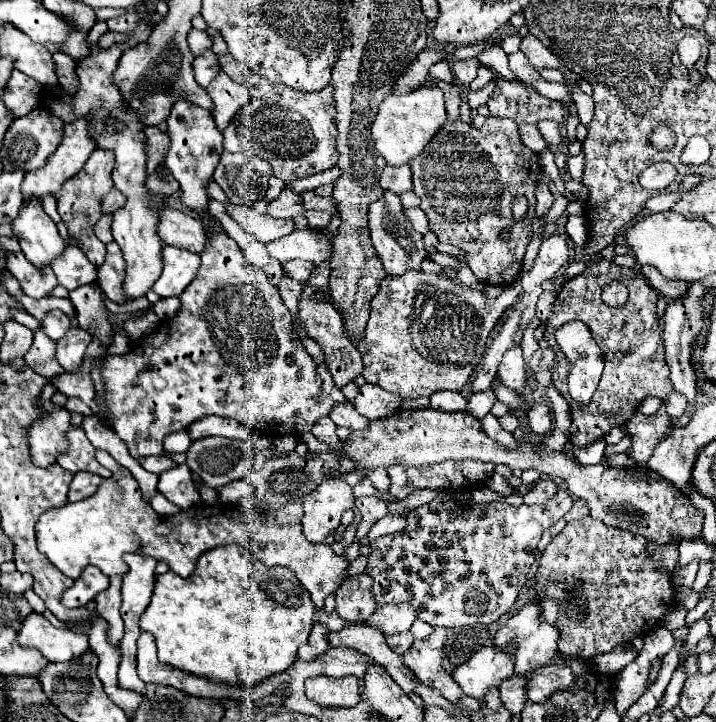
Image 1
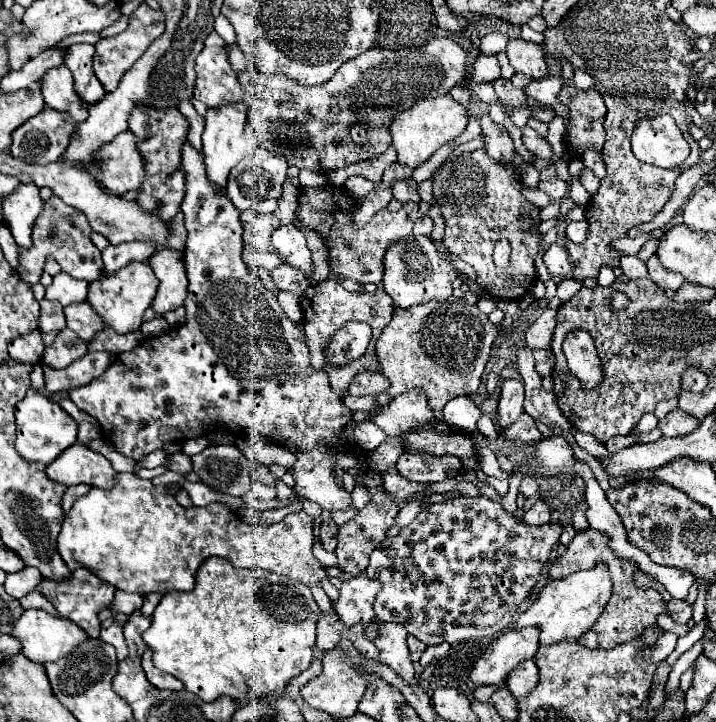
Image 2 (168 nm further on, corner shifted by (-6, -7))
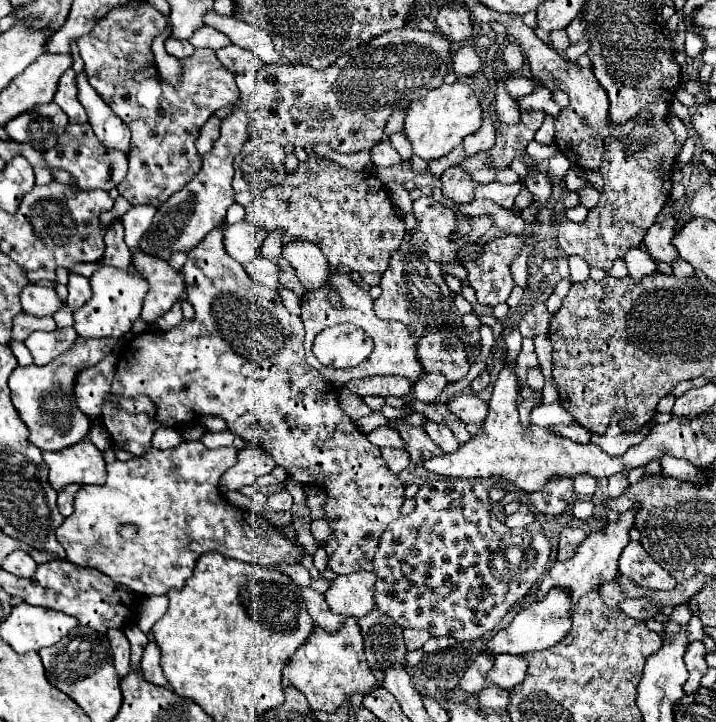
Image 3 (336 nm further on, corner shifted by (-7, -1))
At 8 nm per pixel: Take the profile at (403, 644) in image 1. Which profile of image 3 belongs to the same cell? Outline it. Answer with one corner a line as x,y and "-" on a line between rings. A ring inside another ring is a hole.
404,629
404,641
406,641
406,649
408,649
408,651
416,651
416,649
420,649
428,639
430,639
430,633
428,633
428,631

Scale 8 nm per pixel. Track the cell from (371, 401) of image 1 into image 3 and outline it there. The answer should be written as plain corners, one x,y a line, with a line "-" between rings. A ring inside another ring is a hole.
424,373
422,377
418,377
414,381
412,397
422,403
432,403
446,385
448,385
448,381
446,381
446,377
440,377
440,373

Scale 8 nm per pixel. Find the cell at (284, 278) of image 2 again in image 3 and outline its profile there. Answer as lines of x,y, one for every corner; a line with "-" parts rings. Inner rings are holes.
258,257
256,261
250,261
246,265
246,269
258,283
262,283
266,287
272,287
272,289
276,289
276,283
278,283
278,279
282,275
282,269
278,267
278,263
270,261
266,257

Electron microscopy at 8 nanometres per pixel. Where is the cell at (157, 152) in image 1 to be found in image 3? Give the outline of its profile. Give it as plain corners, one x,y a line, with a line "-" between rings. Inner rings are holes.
68,123
68,129
62,133
58,145
46,151
46,161
48,165
60,167
72,173
78,187
86,191
88,189
110,191
120,185
120,181
126,177
126,171
128,171
128,155
124,151
106,149
104,145
100,145
90,123

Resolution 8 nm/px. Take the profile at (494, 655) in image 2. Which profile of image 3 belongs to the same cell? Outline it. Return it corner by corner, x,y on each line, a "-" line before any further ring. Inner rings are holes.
552,589
544,601
540,603
532,603
526,609
522,609
514,621
498,631
486,645
486,653
494,659
500,653
512,653
512,655
522,655
522,653
530,653
530,651
538,651
538,649
548,649
552,645
556,645
570,629
570,617
568,617
568,593
564,593
562,589

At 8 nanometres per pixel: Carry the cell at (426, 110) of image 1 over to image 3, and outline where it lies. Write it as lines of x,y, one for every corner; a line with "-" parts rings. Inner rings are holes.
452,83
452,85
440,85
432,89
426,97
414,101
406,109
404,119
404,135
412,143
414,155
420,155
426,161
438,159
446,153
450,153
456,145
464,141
466,135
472,135
482,125
482,109
478,105
478,99
474,91
464,83

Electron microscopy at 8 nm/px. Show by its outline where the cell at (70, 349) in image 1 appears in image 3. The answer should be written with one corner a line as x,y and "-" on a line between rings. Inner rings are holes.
64,327
64,329
54,329
50,333
46,333
46,331
34,331
24,341
24,345
32,353
36,365
48,365
58,355
62,355
64,351
68,351
74,345
76,339
78,339
76,329
74,327

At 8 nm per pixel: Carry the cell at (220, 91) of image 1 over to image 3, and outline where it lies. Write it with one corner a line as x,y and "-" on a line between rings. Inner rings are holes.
236,105
234,113
222,119
220,137
214,141
212,151
202,159
202,169
198,171
198,175
184,189
180,189
180,193
176,193
176,197
172,197
172,201
168,201
164,209
158,209
150,235
146,235
140,241
140,249
144,253
164,257
168,261
170,255
176,251
188,253
188,249
196,247
198,241
204,239
204,235
208,235
216,225
222,223
226,209
234,203
232,161
242,151
246,141
248,141
248,117
246,111
240,105

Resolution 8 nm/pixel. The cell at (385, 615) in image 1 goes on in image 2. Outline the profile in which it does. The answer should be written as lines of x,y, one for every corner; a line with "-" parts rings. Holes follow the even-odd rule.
379,623
379,637
375,645
379,647
379,661
389,665
399,677
403,677
411,687
417,687
413,663
405,643
407,631
397,623

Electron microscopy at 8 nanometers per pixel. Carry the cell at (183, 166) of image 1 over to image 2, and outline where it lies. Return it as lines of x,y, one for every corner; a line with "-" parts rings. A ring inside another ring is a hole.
189,143
183,147
183,169
185,169
187,189
185,189
185,199
183,199
181,209
183,209
183,213
185,213
185,227
187,227
187,231
189,231
189,233
187,233
187,247
185,247
185,253
183,253
185,271
187,271
187,279
189,279
187,299
185,299
187,323
185,323
183,327
171,329
169,333
165,333
165,335
161,335
161,337
145,339
139,347
135,347
135,349
129,351
129,353
117,355
117,359
113,361
113,365
109,367
109,371
105,371
99,379
93,379
89,385
83,385
83,387
71,391
71,401
73,401
79,409
83,409
83,411
87,411
91,417
95,417
95,419
99,421
99,425
103,427
103,437
105,437
109,443
113,443
113,447
115,447
121,455
131,457
133,461
141,461
141,459
143,459
145,455
149,455
151,451
161,449
167,441
193,439
193,437
197,437
197,433
201,433
205,427
221,427
221,429
227,429
227,431
233,433
233,435
249,435
249,433
265,435
265,437
269,437
271,441
275,441
277,445
283,445
283,447
287,447
287,449
291,449
291,451
295,453
297,463
293,463
293,465
289,467
289,473
291,473
293,479
295,479
295,493
307,497
309,501
319,503
319,505
321,505
323,509
327,509
327,511
329,511
329,509
347,509
347,507
351,505
349,493
347,493
345,489
341,489
341,487
335,483
335,479
333,479
333,473
335,473
337,467
343,469
343,471
347,471
347,473
351,473
353,479
355,479
357,483
365,485
367,491
371,493
371,501
367,503
367,507
363,507
363,511
359,511
355,519
343,523
343,525
337,529
337,549
335,549
337,567
339,567
343,573
355,577
355,575
359,575
359,573
365,571
365,567
367,567
367,563
369,563
371,551
379,545
379,541
383,541
383,539
387,537
387,531
395,525
395,517
397,517
397,513
399,513
399,503
383,489
383,479
381,479
381,475
379,475
377,471
369,469
369,465
367,465
367,461
365,461
363,457
353,455
353,445
347,443
347,437
343,437
343,427
345,427
347,421
351,421
351,411
349,411
349,409
343,405
343,401
331,391
327,373
317,371
317,369
311,367
311,363
309,363
309,351
307,351
307,345
305,345
305,339
303,339
303,323
291,321
291,319
283,313
283,309
281,309
277,297
273,295
273,291
267,291
267,289
263,287
261,279
259,279
257,275
253,275
253,273
245,267
245,263
243,263
243,259
241,259
241,251
243,251
243,225
241,225
241,221
239,221
239,209
235,209
229,199
219,197
217,189
215,189
215,187
209,183
209,179
207,179
205,165
203,165
203,155
197,153

